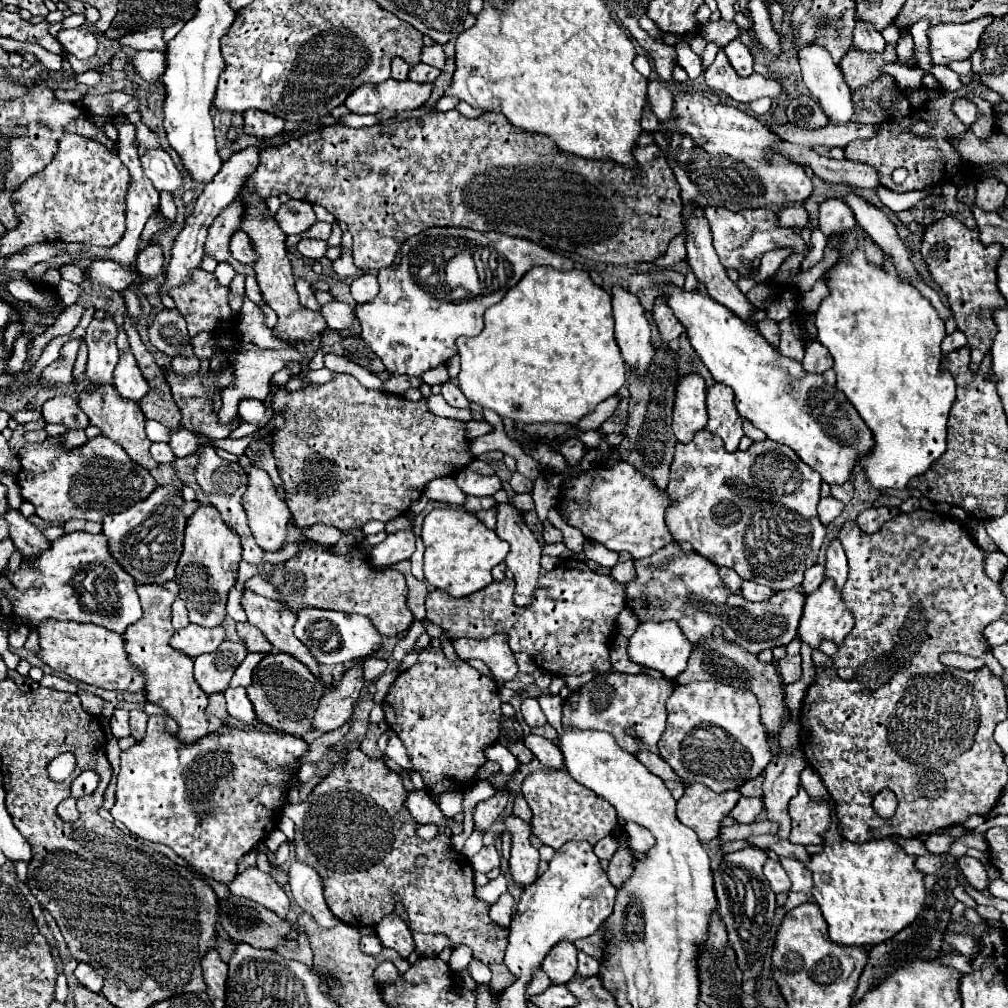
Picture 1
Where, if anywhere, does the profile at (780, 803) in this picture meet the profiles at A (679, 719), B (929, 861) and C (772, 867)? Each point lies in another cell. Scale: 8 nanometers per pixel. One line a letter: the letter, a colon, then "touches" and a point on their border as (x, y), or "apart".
A: touches (767, 765)
B: apart
C: apart

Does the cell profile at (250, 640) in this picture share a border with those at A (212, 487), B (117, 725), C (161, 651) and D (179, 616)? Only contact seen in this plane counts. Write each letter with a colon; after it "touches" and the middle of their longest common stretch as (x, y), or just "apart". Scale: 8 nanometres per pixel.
A: apart
B: apart
C: apart
D: apart

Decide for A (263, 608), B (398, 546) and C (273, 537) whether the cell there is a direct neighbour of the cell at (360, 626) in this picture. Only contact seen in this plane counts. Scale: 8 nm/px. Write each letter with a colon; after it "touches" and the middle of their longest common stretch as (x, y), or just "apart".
A: touches (302, 641)
B: apart
C: apart

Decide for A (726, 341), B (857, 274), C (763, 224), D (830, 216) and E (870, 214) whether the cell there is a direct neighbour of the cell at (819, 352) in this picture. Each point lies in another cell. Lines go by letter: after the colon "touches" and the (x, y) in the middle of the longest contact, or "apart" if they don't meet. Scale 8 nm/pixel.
A: touches (809, 371)
B: touches (827, 350)
C: apart
D: apart
E: apart

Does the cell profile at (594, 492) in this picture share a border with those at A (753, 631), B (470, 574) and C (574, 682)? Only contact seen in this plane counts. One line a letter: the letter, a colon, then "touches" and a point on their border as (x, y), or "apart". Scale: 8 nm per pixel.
A: touches (654, 552)
B: apart
C: apart

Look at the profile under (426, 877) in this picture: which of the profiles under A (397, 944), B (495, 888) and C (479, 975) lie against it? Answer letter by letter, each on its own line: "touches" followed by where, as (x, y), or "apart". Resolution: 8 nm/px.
A: touches (382, 918)
B: touches (480, 898)
C: touches (487, 966)

